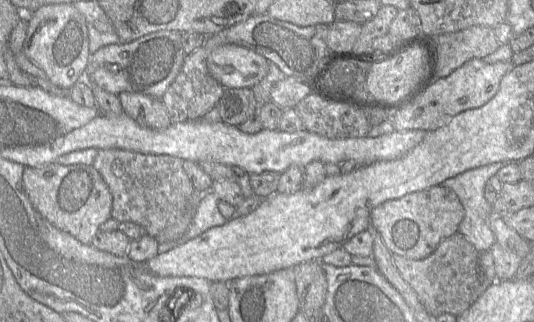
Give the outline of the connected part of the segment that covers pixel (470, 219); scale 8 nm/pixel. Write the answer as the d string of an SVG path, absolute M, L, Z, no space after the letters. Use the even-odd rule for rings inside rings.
M513 161L496 162L471 169L455 177L449 178L441 184L453 190L458 196L465 210L465 215L459 224L458 232L461 233L478 252L489 250L496 242L494 233L490 228L490 215L493 212L493 209L492 204L490 204L484 196L485 187L488 180L510 162Z

